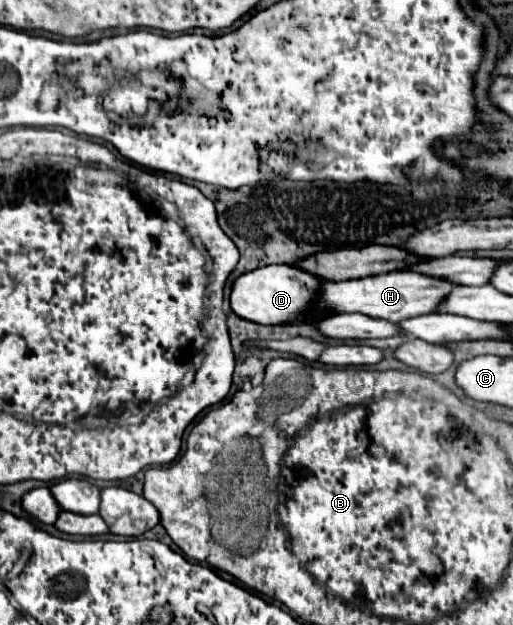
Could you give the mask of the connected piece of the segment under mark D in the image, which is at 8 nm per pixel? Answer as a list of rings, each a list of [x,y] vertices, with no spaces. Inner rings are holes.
[[[267,265],[251,273],[243,273],[233,281],[231,289],[231,309],[241,319],[263,323],[263,325],[281,325],[295,321],[303,315],[315,301],[315,293],[321,287],[321,279],[301,271],[293,265]]]

